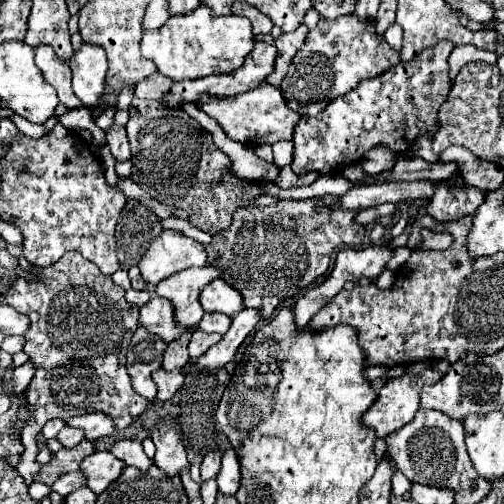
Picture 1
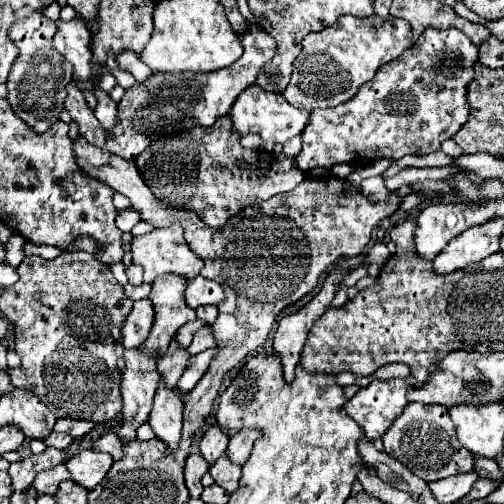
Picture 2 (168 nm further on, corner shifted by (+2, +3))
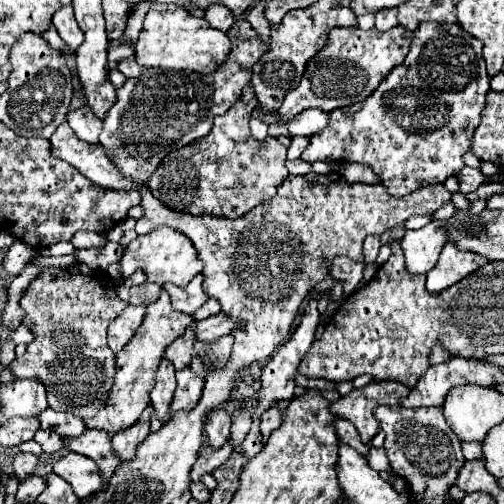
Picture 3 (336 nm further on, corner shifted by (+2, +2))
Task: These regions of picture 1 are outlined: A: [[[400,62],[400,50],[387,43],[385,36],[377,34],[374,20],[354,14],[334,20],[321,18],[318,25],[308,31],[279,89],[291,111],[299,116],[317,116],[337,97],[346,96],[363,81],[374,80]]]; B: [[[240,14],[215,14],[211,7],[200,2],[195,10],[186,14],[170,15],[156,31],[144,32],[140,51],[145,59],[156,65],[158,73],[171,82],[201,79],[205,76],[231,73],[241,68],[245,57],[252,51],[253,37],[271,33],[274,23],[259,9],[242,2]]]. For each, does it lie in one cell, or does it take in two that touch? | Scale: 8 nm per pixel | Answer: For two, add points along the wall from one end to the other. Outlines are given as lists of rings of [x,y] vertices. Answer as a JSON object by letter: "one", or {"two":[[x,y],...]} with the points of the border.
{"A":"one","B":{"two":[[240,15],[250,22],[251,34],[253,36]]}}

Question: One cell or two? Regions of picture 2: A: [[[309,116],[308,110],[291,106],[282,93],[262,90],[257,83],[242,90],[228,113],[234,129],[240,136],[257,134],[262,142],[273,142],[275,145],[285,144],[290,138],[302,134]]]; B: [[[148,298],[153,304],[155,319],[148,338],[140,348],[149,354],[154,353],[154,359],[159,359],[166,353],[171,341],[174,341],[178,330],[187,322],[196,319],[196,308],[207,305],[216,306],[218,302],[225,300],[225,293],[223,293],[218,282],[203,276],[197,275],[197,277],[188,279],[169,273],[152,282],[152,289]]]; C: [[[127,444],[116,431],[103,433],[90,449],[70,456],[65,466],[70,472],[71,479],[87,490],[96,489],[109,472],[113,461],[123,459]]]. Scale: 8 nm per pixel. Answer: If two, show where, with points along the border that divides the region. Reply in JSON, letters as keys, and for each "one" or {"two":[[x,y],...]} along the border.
{"A":"one","B":{"two":[[188,279],[185,282],[183,296],[184,300],[195,309]]},"C":{"two":[[90,448],[106,452],[114,460]]}}

